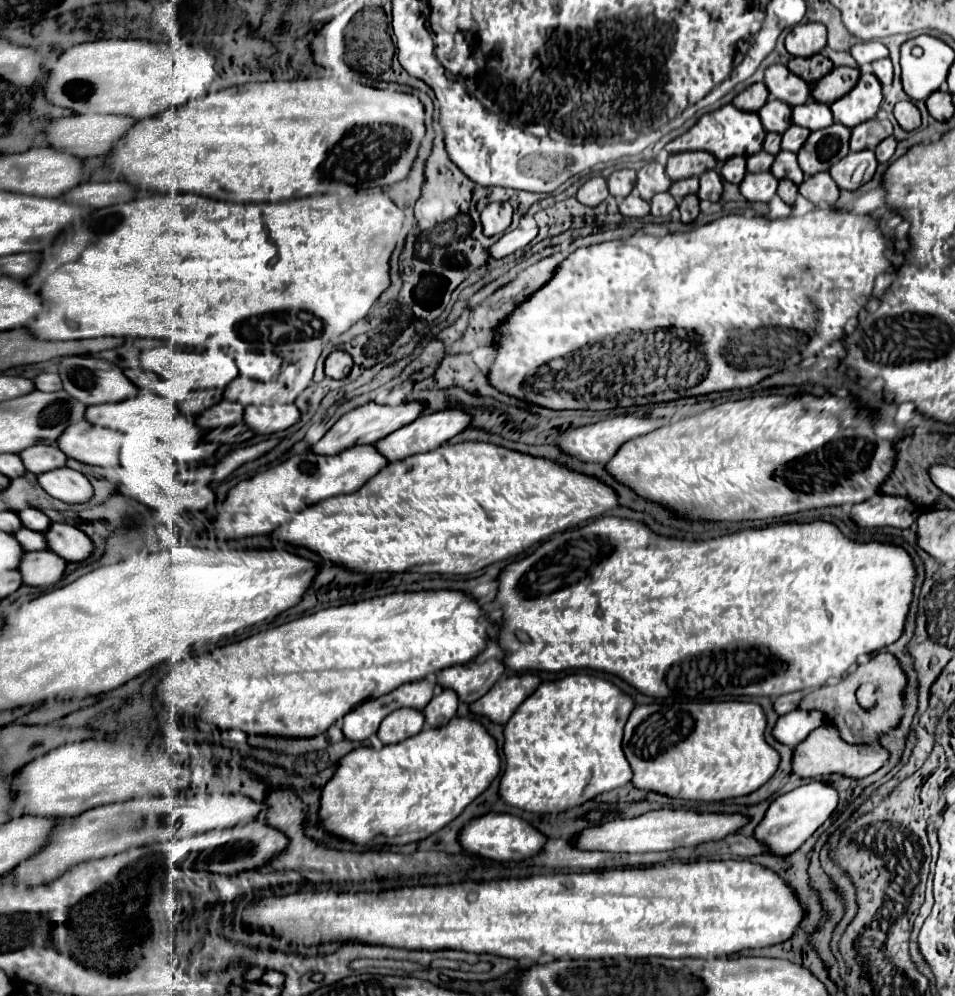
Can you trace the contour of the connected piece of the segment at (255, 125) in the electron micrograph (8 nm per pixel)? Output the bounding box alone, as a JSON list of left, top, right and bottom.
[108,78,426,202]

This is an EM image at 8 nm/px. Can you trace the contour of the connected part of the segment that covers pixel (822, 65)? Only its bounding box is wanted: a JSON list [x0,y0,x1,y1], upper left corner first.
[788,54,834,84]

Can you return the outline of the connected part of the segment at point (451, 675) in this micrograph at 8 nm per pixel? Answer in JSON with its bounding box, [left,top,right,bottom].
[438,658,506,704]

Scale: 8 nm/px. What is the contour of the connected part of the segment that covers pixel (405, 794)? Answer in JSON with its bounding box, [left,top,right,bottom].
[322,716,502,844]

